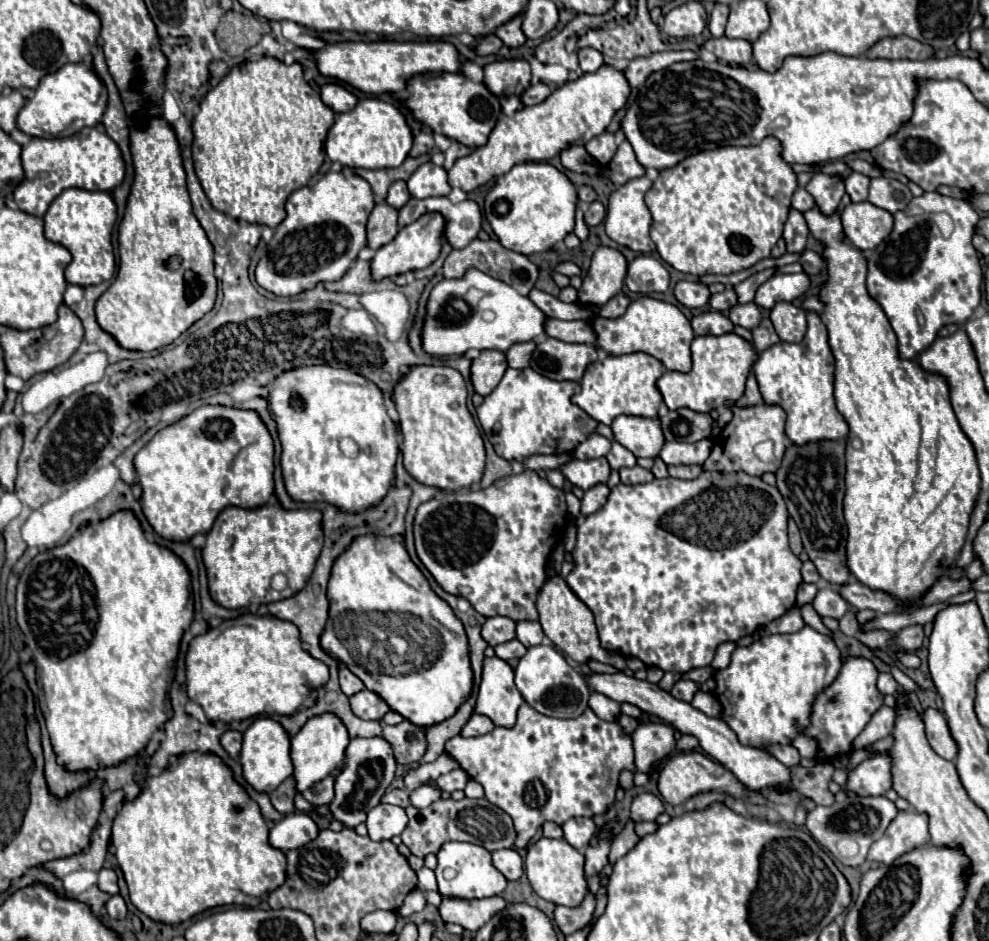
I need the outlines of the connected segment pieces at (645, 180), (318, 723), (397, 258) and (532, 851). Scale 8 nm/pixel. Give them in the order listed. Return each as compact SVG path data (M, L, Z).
M640 176L630 180L628 184L620 186L612 196L610 196L610 204L608 204L608 214L604 220L606 226L606 234L618 242L620 246L626 246L634 252L642 252L642 254L652 254L656 250L654 242L650 240L650 226L652 226L652 216L644 204L644 194L646 190L652 186L652 180L648 176Z
M322 714L310 718L306 726L292 738L292 766L294 766L292 778L296 780L296 792L304 792L312 784L330 776L342 764L348 742L350 742L348 730L334 714Z
M426 214L426 216L418 218L416 222L412 222L410 226L404 226L392 242L388 242L376 250L376 254L370 262L372 278L384 280L384 278L392 278L396 274L406 274L406 272L422 270L422 268L430 266L440 254L442 232L444 232L444 218L440 214Z
M540 838L532 844L526 854L526 876L534 892L552 904L578 906L588 892L588 882L584 878L584 854L572 848L566 840Z

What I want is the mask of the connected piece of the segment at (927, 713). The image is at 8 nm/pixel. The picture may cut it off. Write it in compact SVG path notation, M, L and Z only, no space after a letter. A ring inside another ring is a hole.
M926 708L922 714L922 720L926 726L926 738L930 746L934 748L934 752L946 760L954 760L958 754L958 746L948 730L944 714L936 708Z

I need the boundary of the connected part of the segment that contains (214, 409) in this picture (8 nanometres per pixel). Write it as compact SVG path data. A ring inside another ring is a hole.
M200 406L182 420L156 432L156 436L134 456L138 484L142 486L142 512L154 532L166 540L188 542L194 534L206 534L216 516L228 506L258 508L274 492L274 444L254 410L226 406Z

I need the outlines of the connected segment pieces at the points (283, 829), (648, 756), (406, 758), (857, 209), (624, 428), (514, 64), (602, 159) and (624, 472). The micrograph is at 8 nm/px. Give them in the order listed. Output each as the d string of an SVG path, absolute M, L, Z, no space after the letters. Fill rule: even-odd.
M292 812L274 824L270 830L270 844L280 850L292 850L308 844L318 836L316 822L306 812Z
M664 722L640 724L632 734L636 752L636 772L650 772L656 762L662 762L674 748L674 728Z
M404 720L398 726L382 726L382 738L392 746L398 764L418 762L426 752L426 732Z
M852 202L842 212L842 226L856 248L872 250L892 232L892 214L870 202Z
M616 416L610 428L614 432L614 440L628 448L634 456L656 458L664 446L658 418Z
M500 60L484 66L484 84L494 96L522 94L530 86L530 78L526 60Z
M602 132L596 138L592 138L586 144L586 150L590 156L594 156L602 166L606 166L610 162L610 158L616 154L616 142L614 142L614 134L610 132Z
M634 466L634 468L620 468L620 482L622 484L646 484L652 482L654 476L650 470Z

